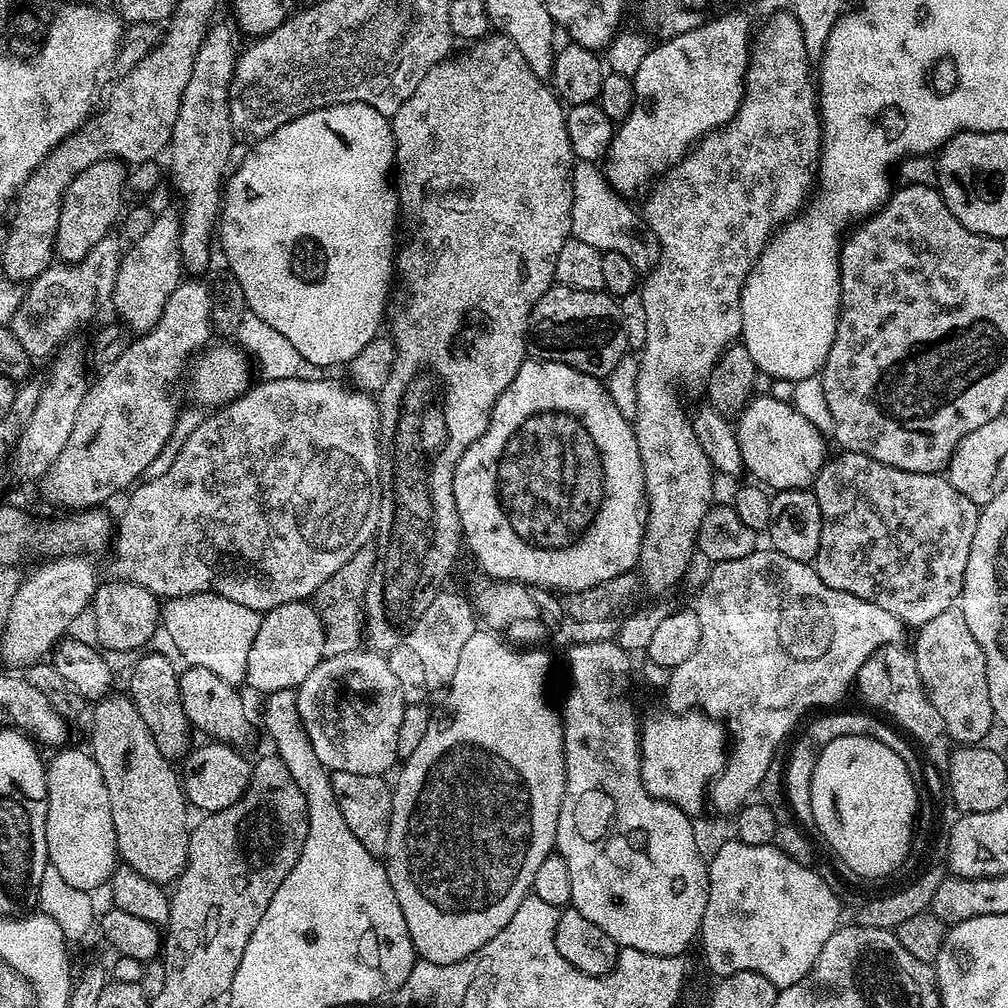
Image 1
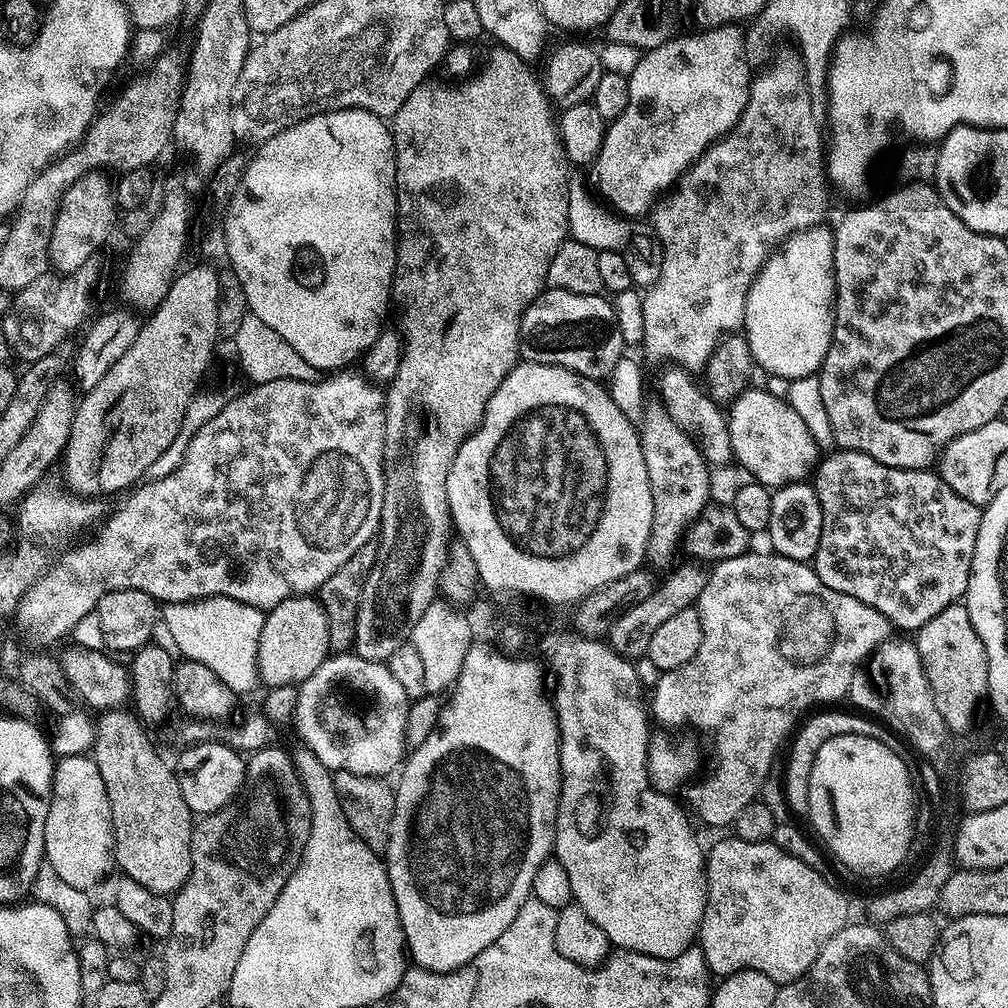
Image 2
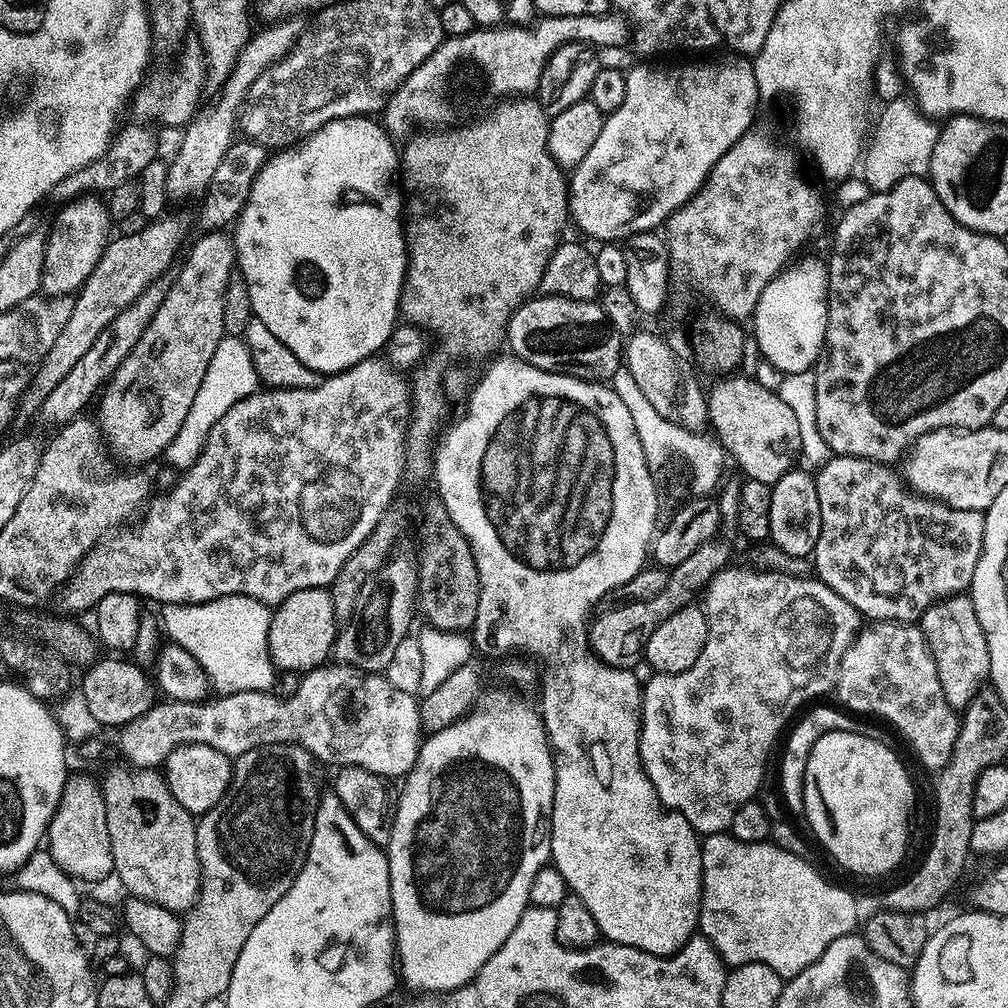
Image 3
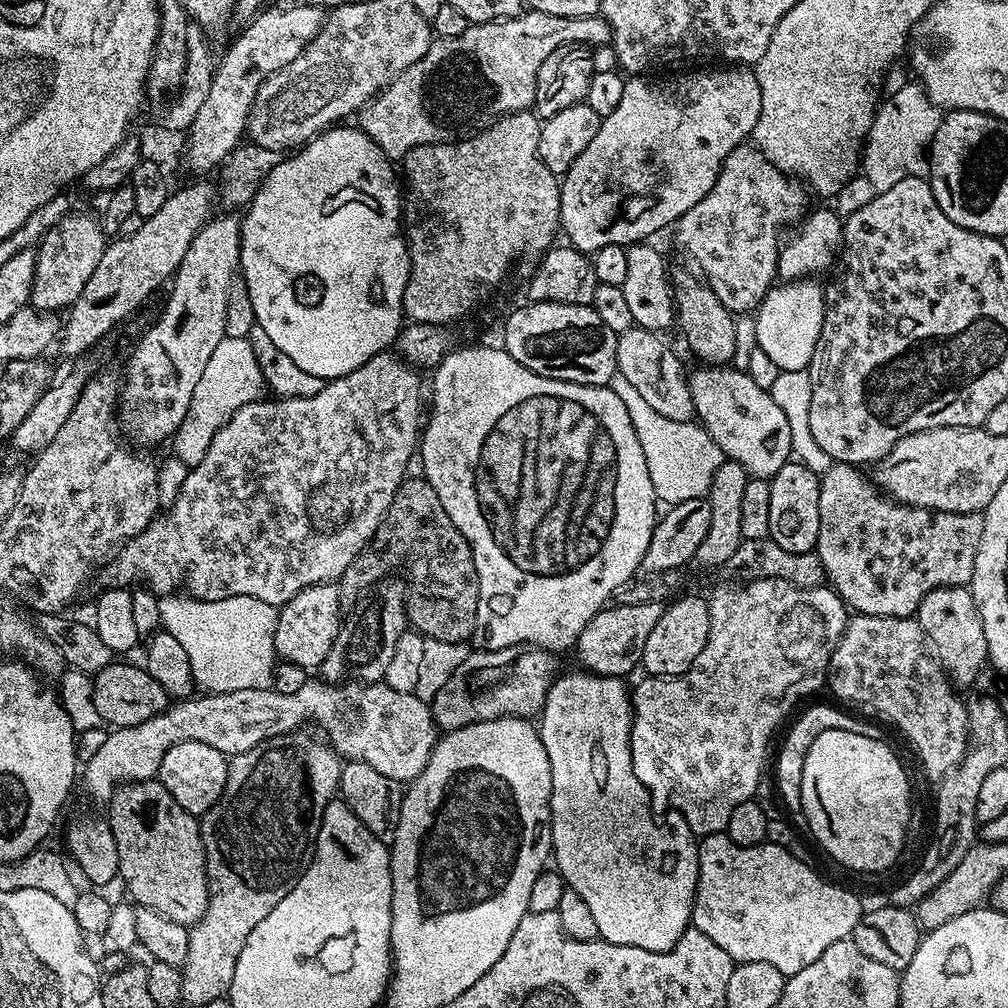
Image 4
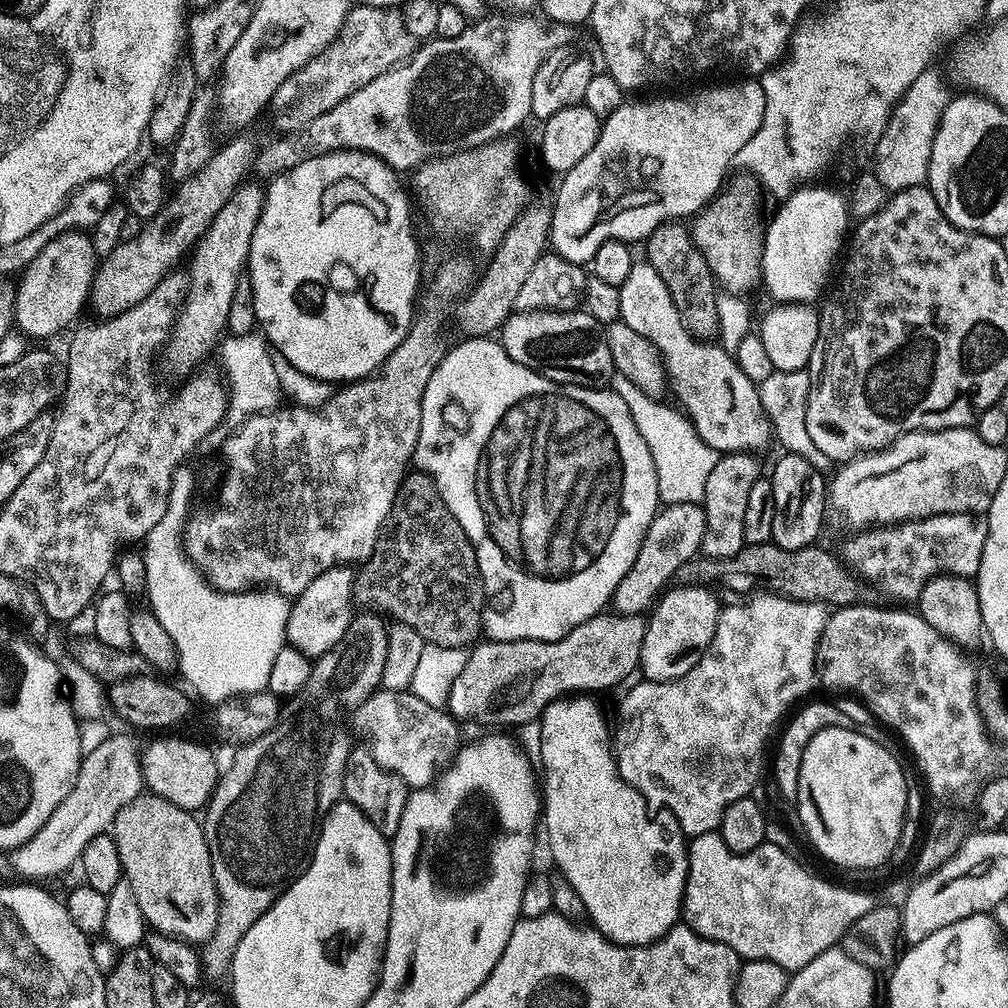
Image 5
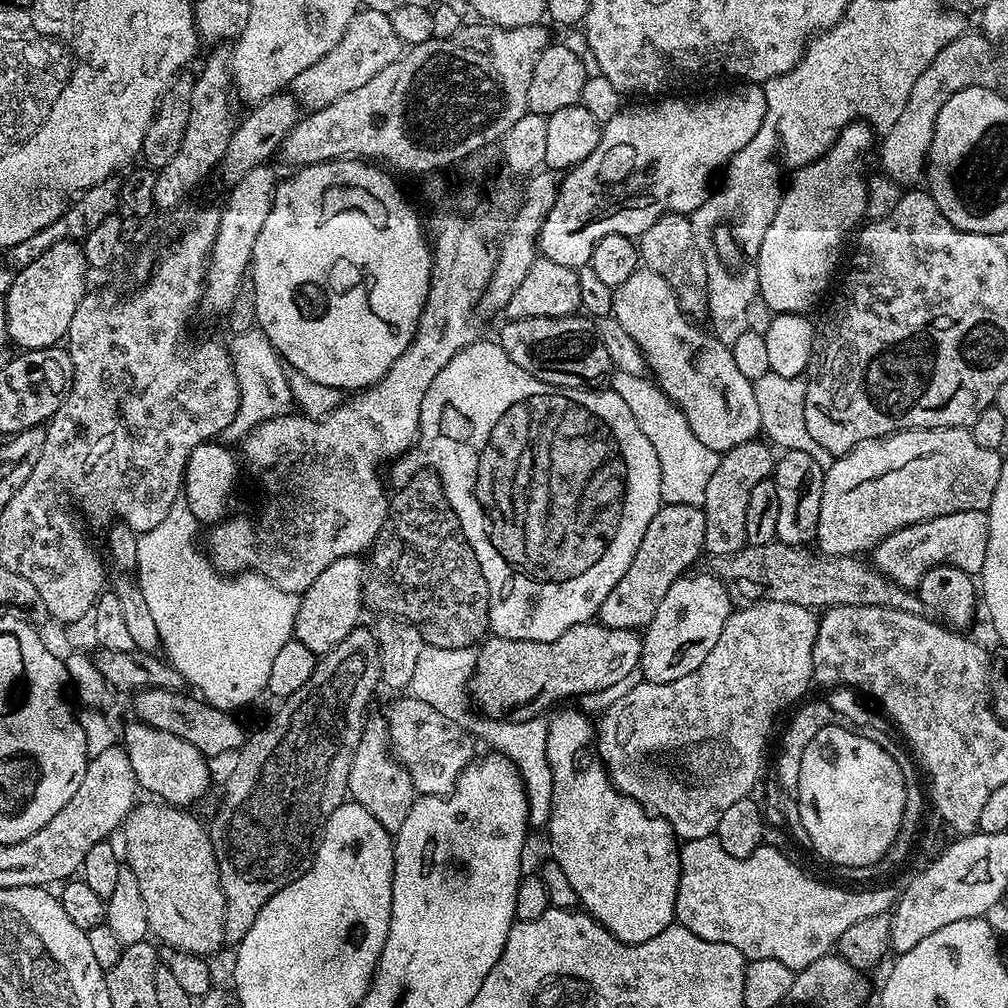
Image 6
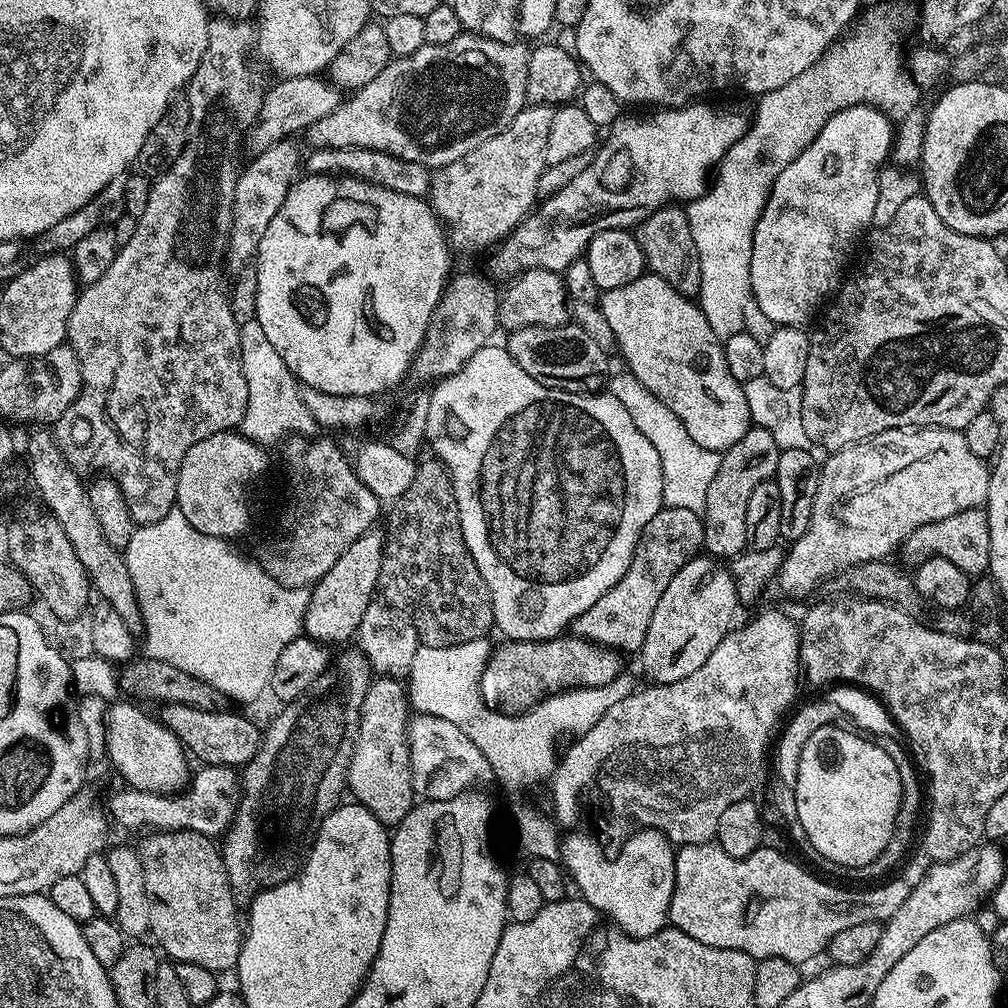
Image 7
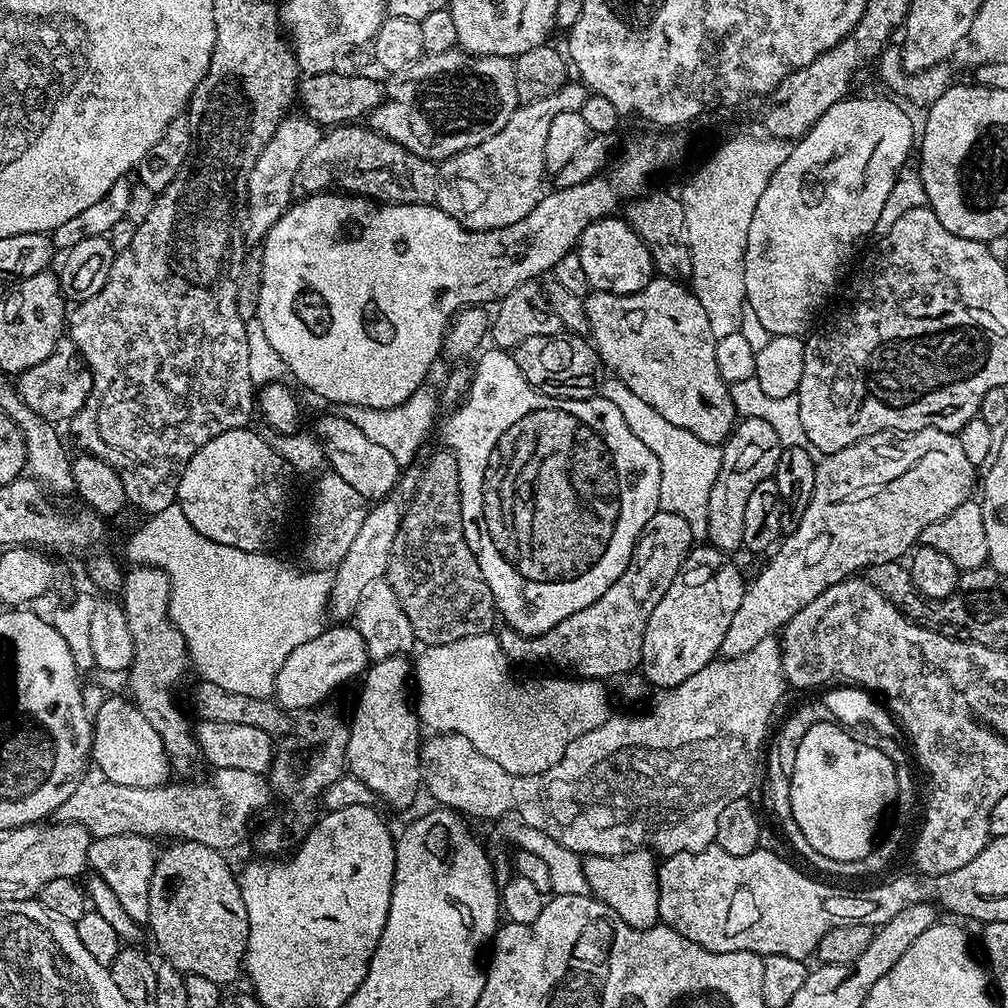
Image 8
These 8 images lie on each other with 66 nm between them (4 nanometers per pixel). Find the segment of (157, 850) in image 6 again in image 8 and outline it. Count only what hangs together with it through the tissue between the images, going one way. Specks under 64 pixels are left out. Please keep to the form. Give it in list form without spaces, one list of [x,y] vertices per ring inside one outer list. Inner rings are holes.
[[[177,839],[168,849],[159,853],[152,885],[150,886],[150,914],[146,921],[152,927],[152,936],[160,947],[165,961],[190,976],[210,978],[210,982],[227,986],[242,976],[248,955],[248,915],[246,902],[240,892],[237,873],[227,864],[225,853],[216,852],[202,842]]]

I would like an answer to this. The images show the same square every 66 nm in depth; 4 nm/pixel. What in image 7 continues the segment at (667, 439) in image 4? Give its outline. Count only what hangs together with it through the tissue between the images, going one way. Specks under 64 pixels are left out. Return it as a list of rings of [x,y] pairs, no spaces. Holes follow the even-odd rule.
[[[614,372],[607,377],[608,388],[612,391],[609,392],[611,399],[620,402],[631,424],[637,432],[649,439],[654,450],[658,452],[659,461],[662,462],[664,504],[670,508],[703,513],[706,491],[717,473],[721,453],[698,445],[698,442],[690,437],[689,431],[682,425],[678,416],[657,396],[650,394],[650,390],[646,390],[646,386],[642,386],[642,382],[638,382],[638,378],[634,378],[632,372]]]

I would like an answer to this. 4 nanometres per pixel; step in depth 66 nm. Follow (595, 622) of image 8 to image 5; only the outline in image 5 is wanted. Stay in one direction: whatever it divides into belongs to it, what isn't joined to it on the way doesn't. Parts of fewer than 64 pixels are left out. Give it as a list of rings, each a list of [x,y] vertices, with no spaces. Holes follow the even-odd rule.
[[[699,503],[661,507],[642,538],[642,546],[638,550],[638,558],[634,558],[634,566],[630,566],[626,578],[618,582],[610,601],[611,607],[616,607],[613,609],[617,613],[627,616],[647,613],[655,605],[665,586],[675,577],[678,568],[698,556],[705,530],[706,514]]]

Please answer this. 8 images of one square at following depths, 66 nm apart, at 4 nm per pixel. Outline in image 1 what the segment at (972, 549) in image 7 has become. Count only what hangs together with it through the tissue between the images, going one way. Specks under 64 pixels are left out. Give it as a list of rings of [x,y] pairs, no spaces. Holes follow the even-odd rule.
[[[841,451],[840,456],[829,459],[822,466],[822,470],[816,476],[814,491],[818,510],[822,510],[822,543],[818,546],[818,554],[814,561],[814,567],[818,578],[826,582],[834,590],[842,590],[846,594],[854,594],[854,598],[862,598],[866,602],[874,602],[874,606],[882,606],[894,618],[898,618],[906,626],[919,626],[930,622],[942,610],[953,607],[959,601],[960,591],[964,588],[966,578],[966,562],[970,562],[970,546],[974,546],[974,530],[978,530],[981,505],[975,504],[966,494],[962,494],[948,480],[947,475],[931,472],[930,474],[918,474],[898,470],[894,466],[886,466],[866,454]]]

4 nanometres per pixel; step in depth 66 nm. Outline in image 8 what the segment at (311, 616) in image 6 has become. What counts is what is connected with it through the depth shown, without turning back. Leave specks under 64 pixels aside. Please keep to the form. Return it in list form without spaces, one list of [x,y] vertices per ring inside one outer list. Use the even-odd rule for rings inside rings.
[[[412,470],[405,471],[401,475],[398,495],[393,494],[383,500],[377,500],[369,507],[350,550],[346,550],[346,558],[342,558],[342,562],[336,565],[332,578],[332,593],[328,599],[328,616],[336,619],[333,621],[351,621],[360,605],[362,590],[366,590],[366,586],[370,586],[370,582],[379,580],[385,575],[394,538],[398,534],[398,526],[403,520],[405,502],[411,500],[416,492],[418,476],[416,472],[410,471]],[[399,496],[403,499],[402,501],[399,500]]]

